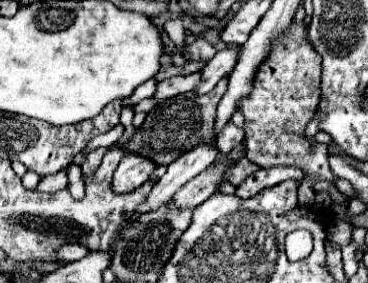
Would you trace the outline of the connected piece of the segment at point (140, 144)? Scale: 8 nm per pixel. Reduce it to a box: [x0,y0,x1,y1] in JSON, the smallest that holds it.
[124,79,228,165]

